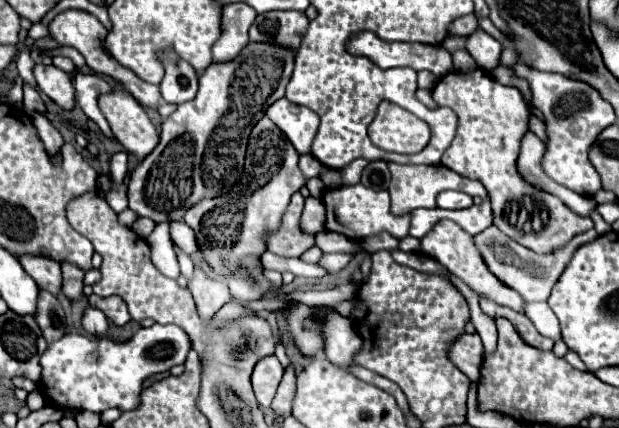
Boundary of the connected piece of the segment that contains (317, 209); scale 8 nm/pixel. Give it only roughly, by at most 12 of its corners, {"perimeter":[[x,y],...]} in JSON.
{"perimeter":[[307,198],[301,218],[305,232],[321,232],[325,206],[319,198]]}

